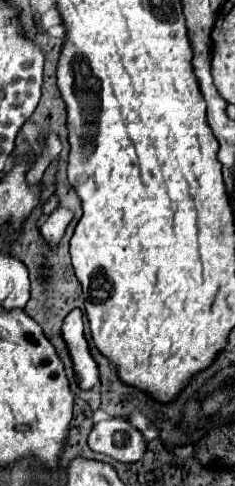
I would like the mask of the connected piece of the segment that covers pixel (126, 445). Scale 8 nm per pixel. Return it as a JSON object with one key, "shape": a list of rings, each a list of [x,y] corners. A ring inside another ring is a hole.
{"shape":[[[107,419],[97,423],[87,439],[91,451],[109,455],[119,463],[137,463],[147,443],[127,419]]]}

